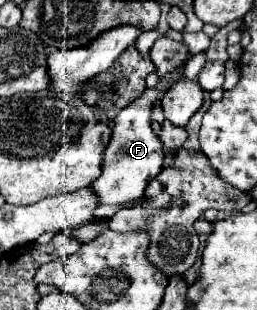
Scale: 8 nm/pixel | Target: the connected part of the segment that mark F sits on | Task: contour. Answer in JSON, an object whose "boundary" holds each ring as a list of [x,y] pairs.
{"boundary":[[[178,68],[176,72],[164,74],[162,80],[154,88],[146,88],[142,92],[142,98],[136,98],[130,102],[130,106],[122,108],[114,120],[112,128],[112,140],[106,148],[104,162],[102,162],[102,174],[92,184],[92,190],[98,194],[102,204],[122,204],[136,200],[144,196],[148,182],[158,176],[158,172],[164,168],[164,150],[158,136],[152,132],[152,110],[154,104],[184,76],[184,68]]]}

